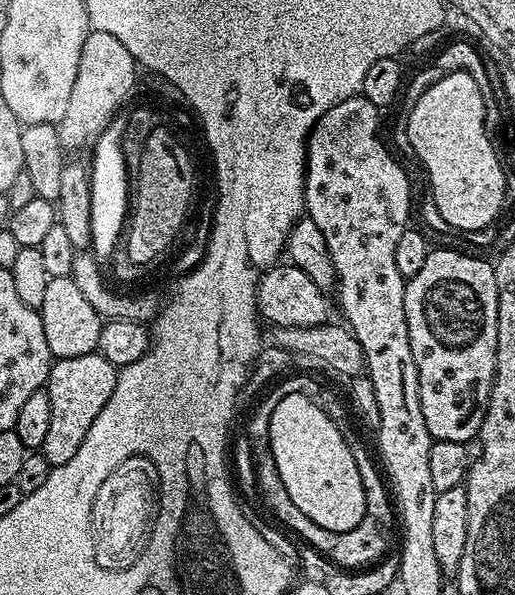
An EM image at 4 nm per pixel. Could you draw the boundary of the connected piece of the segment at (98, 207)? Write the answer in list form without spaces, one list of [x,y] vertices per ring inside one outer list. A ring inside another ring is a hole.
[[[118,112],[92,148],[90,188],[92,189],[92,243],[91,250],[98,262],[107,264],[116,241],[123,236],[130,207],[130,178],[123,155],[123,133],[127,128],[127,114]]]

